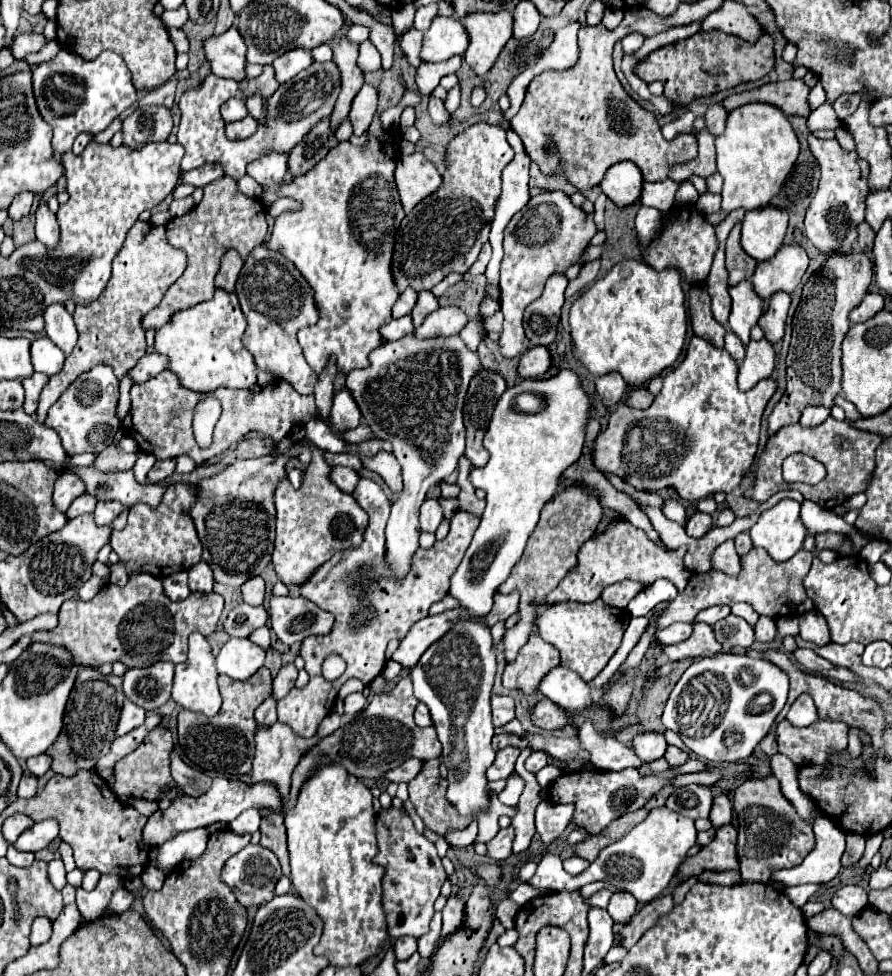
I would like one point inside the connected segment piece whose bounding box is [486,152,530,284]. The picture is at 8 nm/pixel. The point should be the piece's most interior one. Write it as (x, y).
(515, 191)

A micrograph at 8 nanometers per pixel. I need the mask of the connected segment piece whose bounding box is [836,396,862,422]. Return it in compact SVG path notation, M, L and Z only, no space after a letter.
M836 396L836 404L846 412L846 420L848 420L848 422L856 422L856 420L860 420L860 418L862 418L862 416L860 416L860 412L854 408L854 404L850 404L846 398Z

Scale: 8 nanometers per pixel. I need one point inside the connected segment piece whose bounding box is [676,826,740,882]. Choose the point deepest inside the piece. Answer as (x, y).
(720, 854)

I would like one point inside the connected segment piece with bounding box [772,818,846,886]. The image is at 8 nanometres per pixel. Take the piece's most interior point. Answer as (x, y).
(824, 862)

